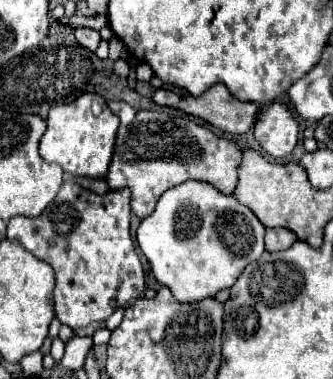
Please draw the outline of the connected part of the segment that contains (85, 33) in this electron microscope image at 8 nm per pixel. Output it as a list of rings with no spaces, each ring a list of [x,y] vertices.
[[[77,28],[75,30],[75,38],[77,42],[83,46],[83,48],[89,48],[89,50],[97,50],[99,42],[101,42],[101,36],[99,32],[91,30],[91,28]]]

